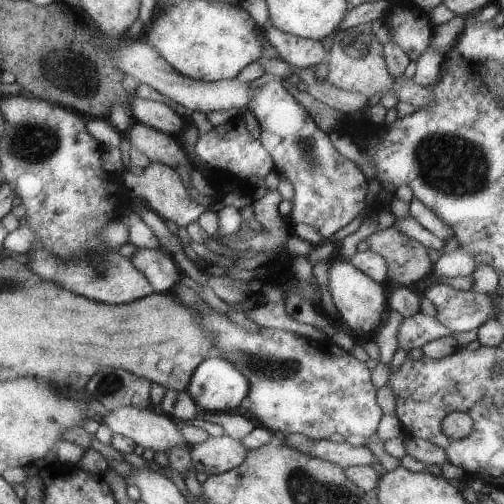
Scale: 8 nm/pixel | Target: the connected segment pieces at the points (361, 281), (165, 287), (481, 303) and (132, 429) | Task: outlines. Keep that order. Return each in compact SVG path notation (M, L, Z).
M338 256L328 263L328 268L327 288L341 320L347 324L353 334L360 336L365 332L374 332L377 326L383 322L386 311L389 310L387 307L387 286L365 276L350 261L341 260Z
M135 247L136 251L133 253L133 255L129 258L129 260L133 263L133 266L136 266L137 268L140 268L140 271L143 273L143 276L147 279L147 282L153 286L153 290L155 290L155 293L167 293L171 292L171 288L174 286L174 284L177 284L181 278L181 271L175 268L175 262L173 258L171 258L170 254L166 252L162 253L157 248L137 248Z
M431 284L423 297L433 304L439 324L452 332L463 332L479 328L487 319L495 317L495 306L491 301L496 295L481 294L475 290L455 290L450 285Z
M121 406L97 418L108 426L112 434L121 434L143 448L167 454L171 448L187 446L177 428L178 422L156 408L143 409Z

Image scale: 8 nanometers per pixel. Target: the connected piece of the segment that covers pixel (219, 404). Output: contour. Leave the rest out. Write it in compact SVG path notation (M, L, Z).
M210 355L195 367L186 391L200 412L225 413L235 411L235 408L239 406L239 402L247 396L249 384L247 384L243 374L239 374L239 370L233 368L231 362L227 362L225 358L217 358Z

